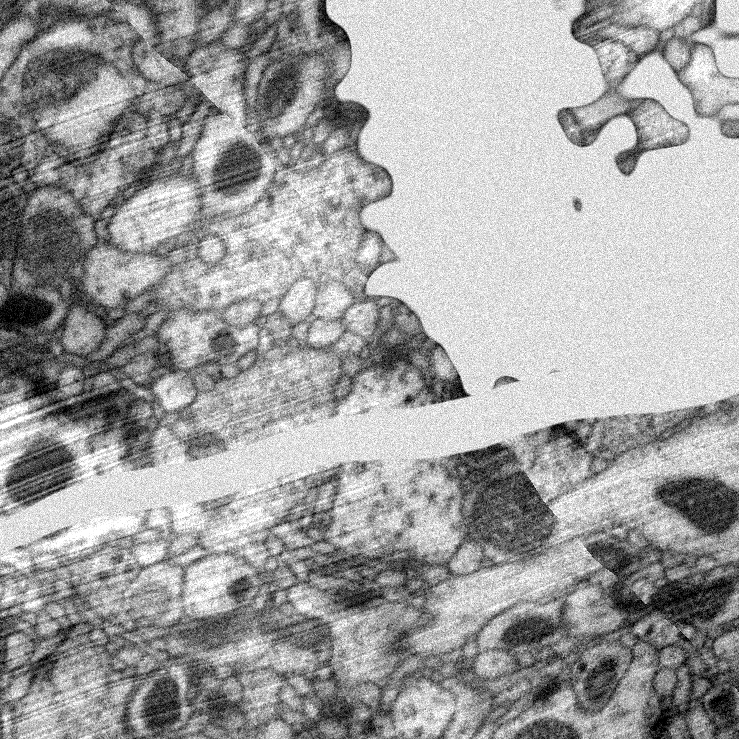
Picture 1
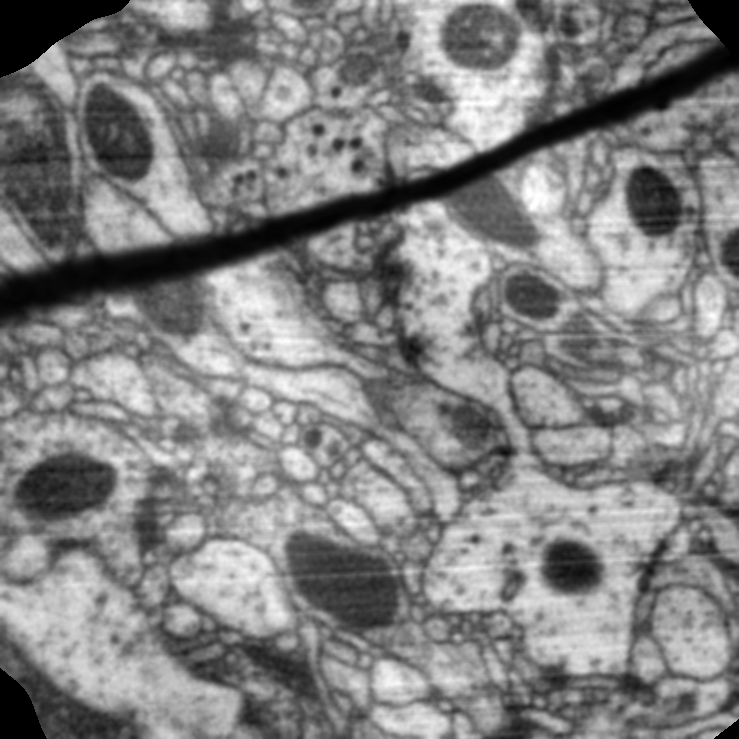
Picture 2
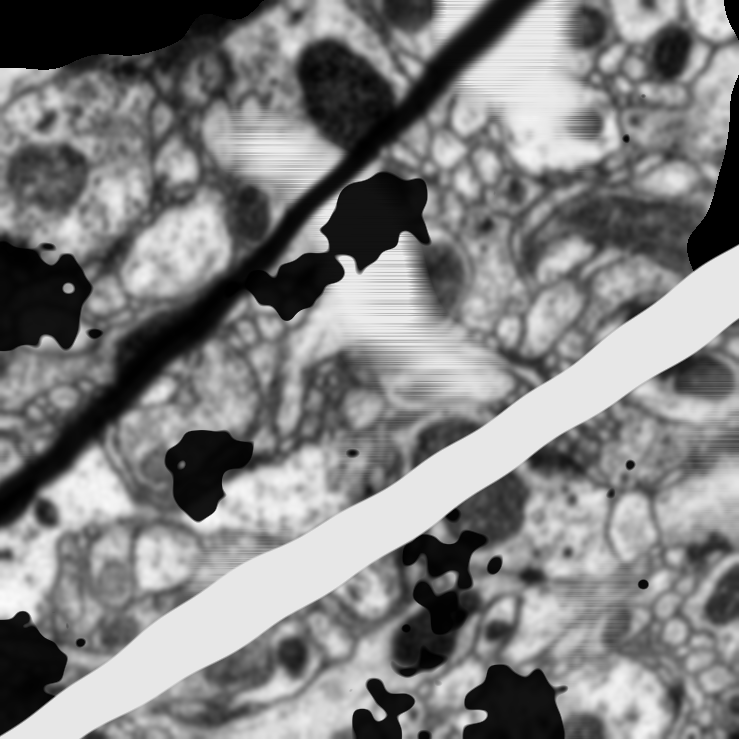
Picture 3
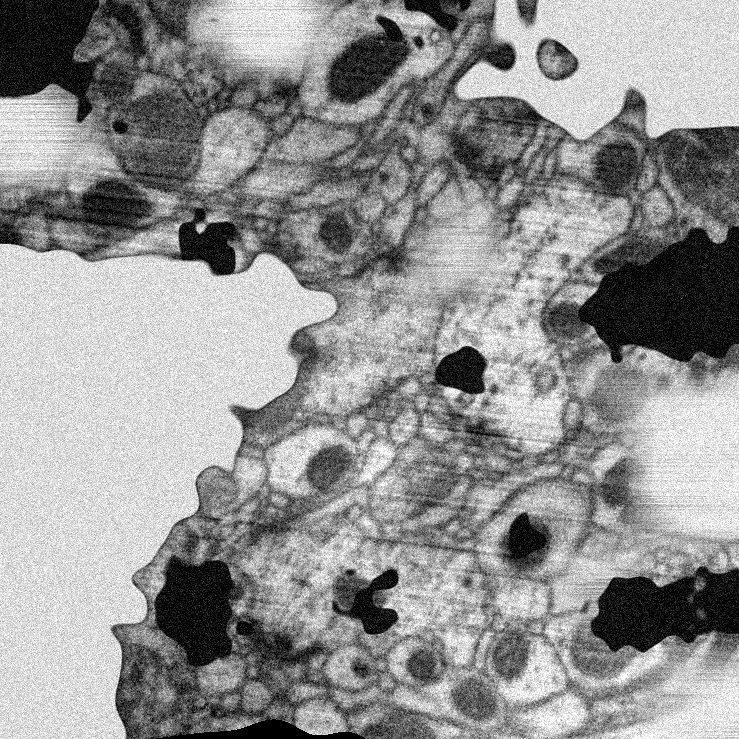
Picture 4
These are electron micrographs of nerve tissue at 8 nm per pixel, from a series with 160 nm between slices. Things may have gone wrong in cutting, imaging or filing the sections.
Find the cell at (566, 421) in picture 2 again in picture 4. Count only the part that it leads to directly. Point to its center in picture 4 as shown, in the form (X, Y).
(318, 459)

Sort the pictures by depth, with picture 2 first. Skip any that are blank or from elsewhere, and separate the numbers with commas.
2, 3, 1, 4

